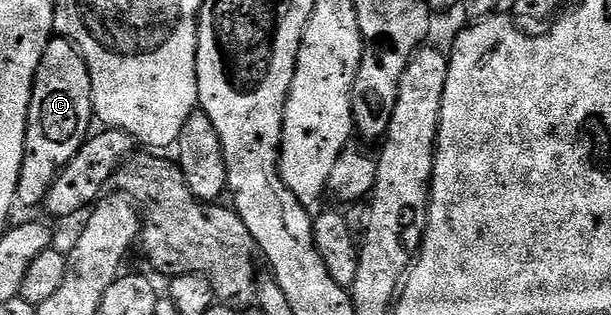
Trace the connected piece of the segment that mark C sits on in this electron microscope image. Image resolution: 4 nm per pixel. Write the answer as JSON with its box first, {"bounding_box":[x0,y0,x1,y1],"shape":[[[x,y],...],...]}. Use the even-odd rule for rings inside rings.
{"bounding_box":[16,36,93,206],"shape":[[[55,36],[48,43],[34,76],[34,90],[26,124],[24,159],[16,187],[16,201],[19,206],[41,206],[45,202],[46,193],[58,177],[59,171],[78,154],[82,142],[87,140],[93,117],[92,79],[86,61],[73,41]]]}

